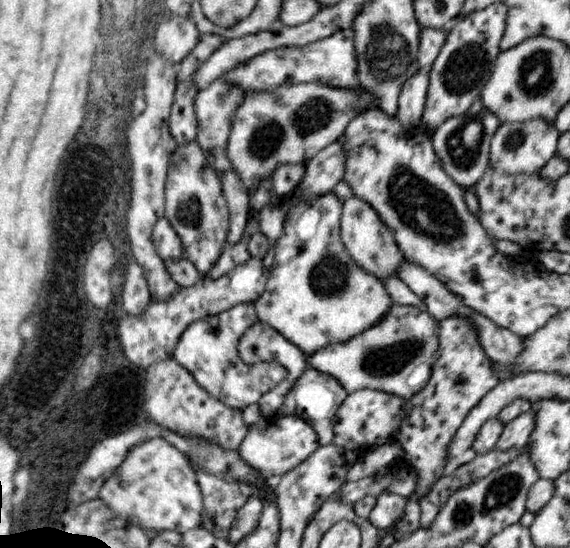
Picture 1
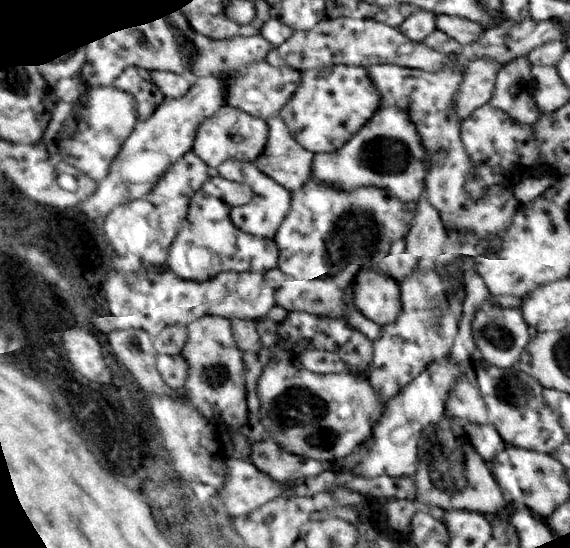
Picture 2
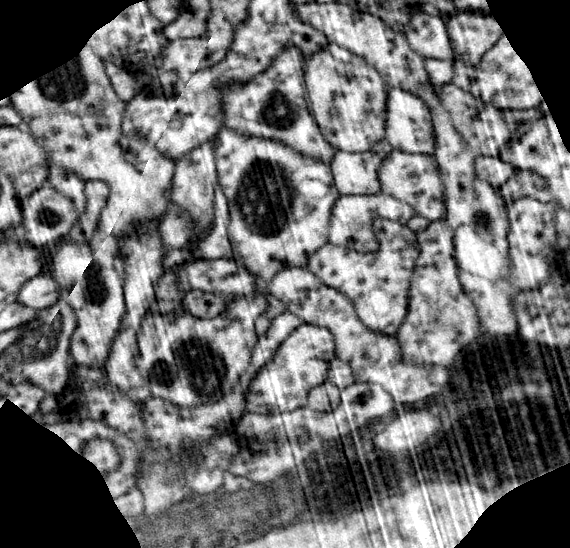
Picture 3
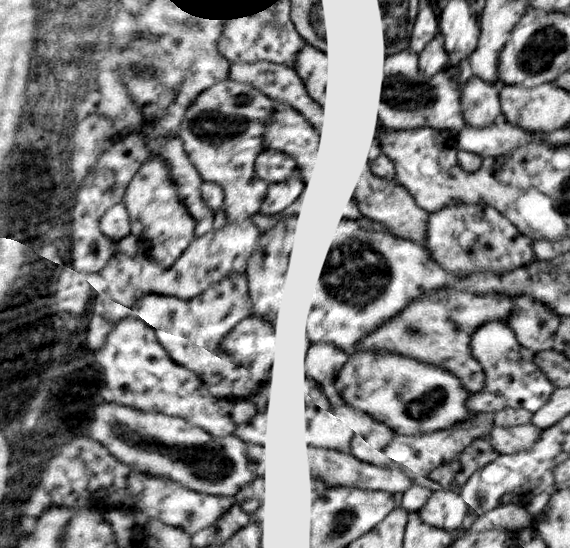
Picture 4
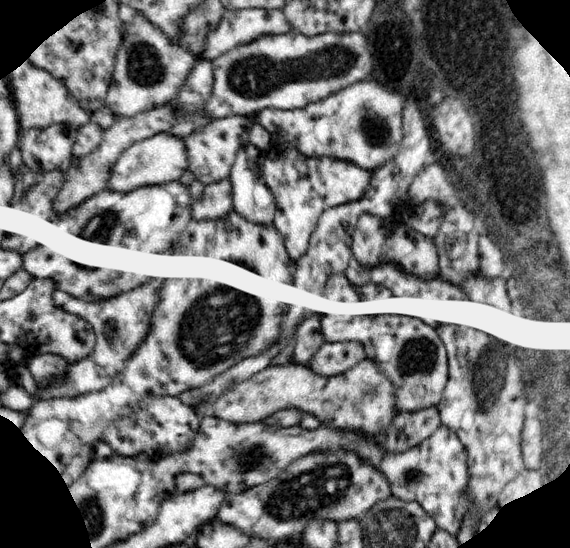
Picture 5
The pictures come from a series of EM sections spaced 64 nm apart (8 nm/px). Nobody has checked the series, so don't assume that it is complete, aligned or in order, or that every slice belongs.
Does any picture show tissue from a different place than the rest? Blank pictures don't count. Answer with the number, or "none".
none

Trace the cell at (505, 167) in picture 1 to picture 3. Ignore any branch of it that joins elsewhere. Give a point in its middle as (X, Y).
(16, 151)

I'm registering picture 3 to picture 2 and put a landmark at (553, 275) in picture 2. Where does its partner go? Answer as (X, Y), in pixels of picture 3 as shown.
(42, 134)

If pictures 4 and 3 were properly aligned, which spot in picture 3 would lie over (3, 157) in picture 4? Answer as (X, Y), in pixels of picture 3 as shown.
(327, 531)

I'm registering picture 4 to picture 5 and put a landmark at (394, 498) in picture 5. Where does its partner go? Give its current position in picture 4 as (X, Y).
(308, 40)

